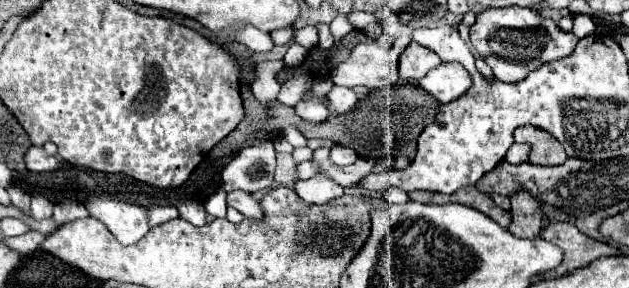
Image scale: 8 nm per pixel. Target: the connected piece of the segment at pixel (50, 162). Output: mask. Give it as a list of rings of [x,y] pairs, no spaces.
[[[30,147],[26,153],[26,167],[36,173],[48,173],[62,167],[58,157],[50,157],[42,147]]]

